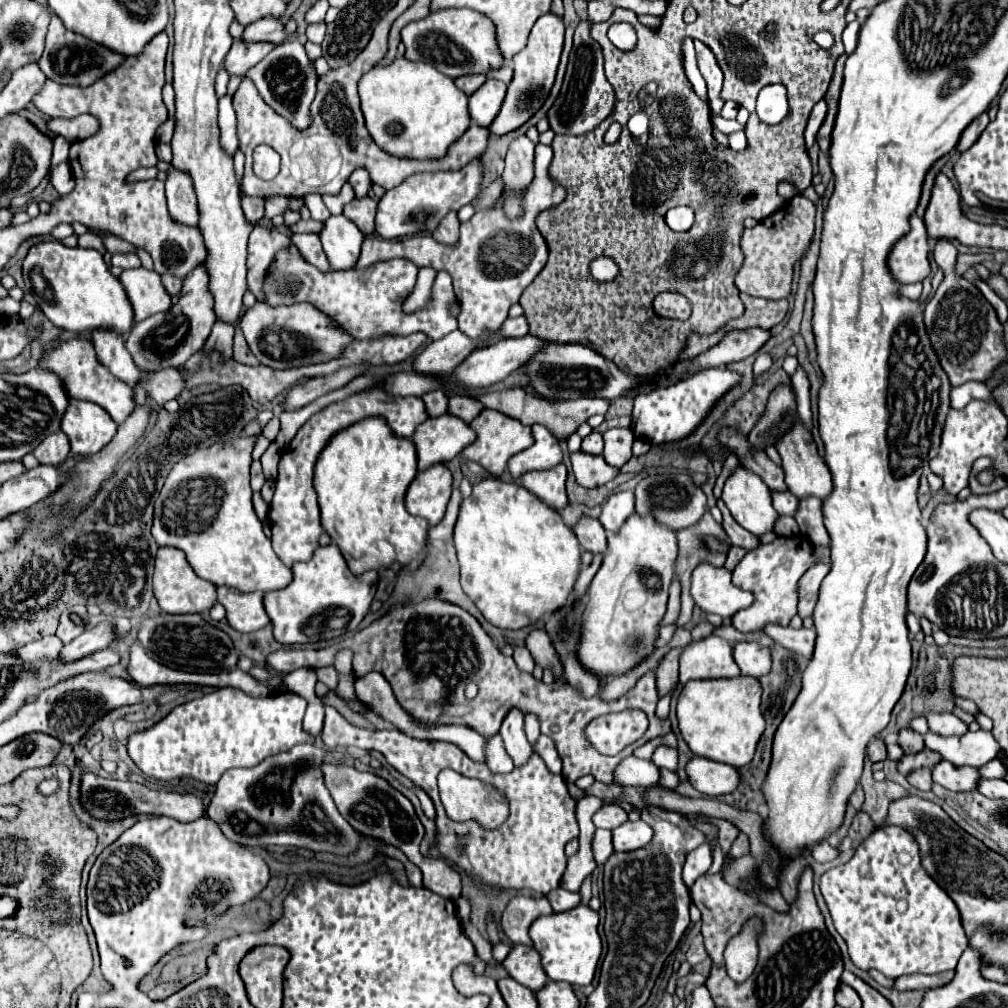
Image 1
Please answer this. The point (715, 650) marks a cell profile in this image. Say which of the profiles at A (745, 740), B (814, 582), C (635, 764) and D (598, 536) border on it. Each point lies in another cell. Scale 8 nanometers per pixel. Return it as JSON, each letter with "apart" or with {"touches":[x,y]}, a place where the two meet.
{"A":{"touches":[712,678]},"B":"apart","C":"apart","D":"apart"}

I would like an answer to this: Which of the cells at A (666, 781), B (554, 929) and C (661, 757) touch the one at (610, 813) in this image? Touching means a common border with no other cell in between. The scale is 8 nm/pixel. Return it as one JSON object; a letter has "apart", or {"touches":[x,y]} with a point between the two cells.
{"A":"apart","B":"apart","C":"apart"}

